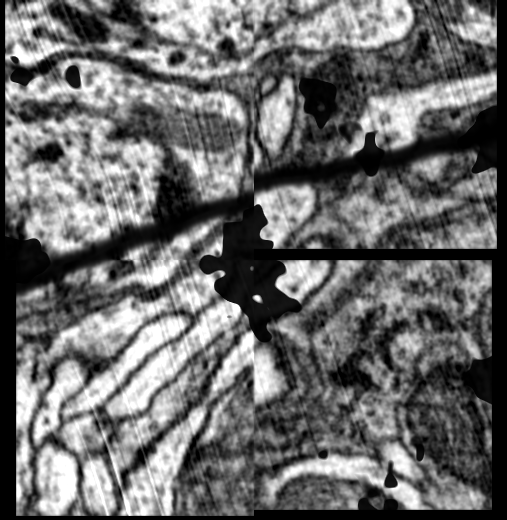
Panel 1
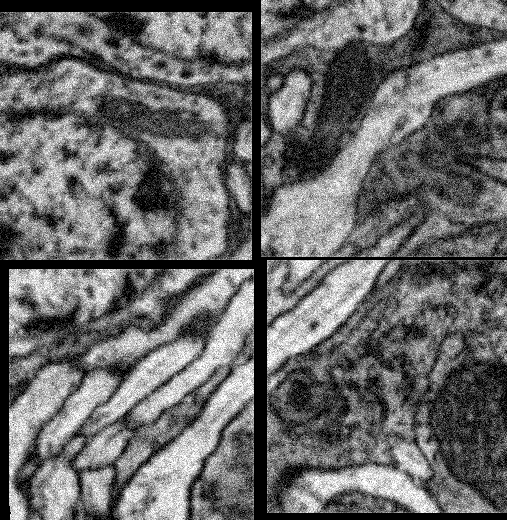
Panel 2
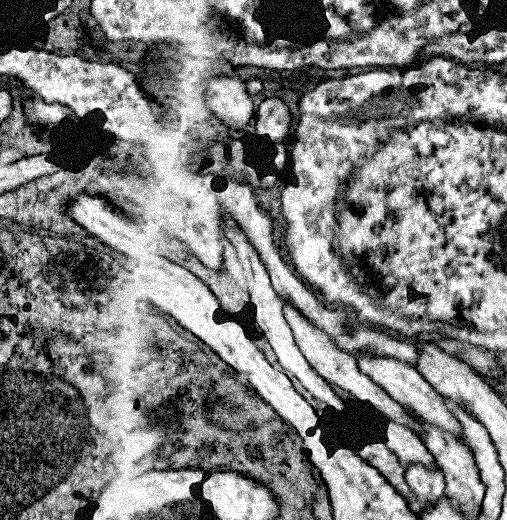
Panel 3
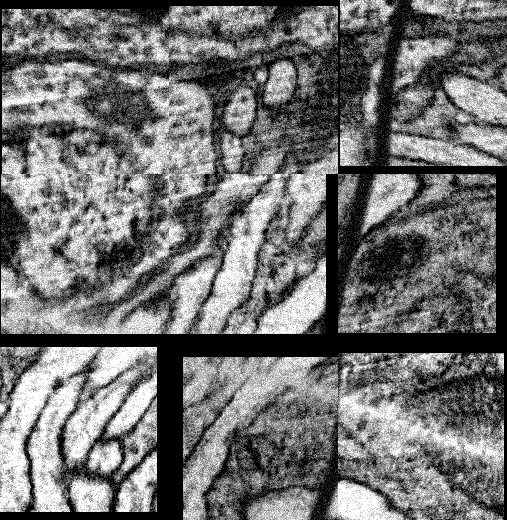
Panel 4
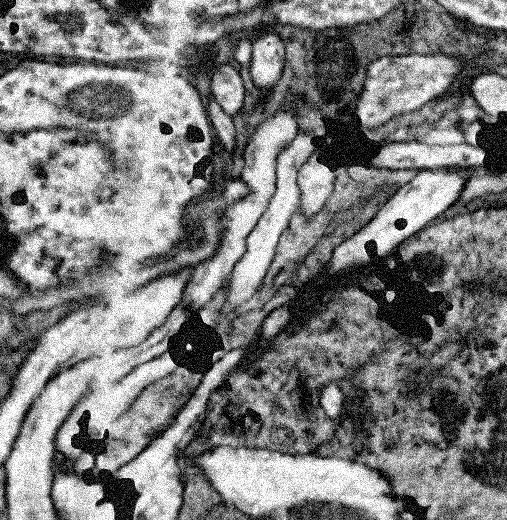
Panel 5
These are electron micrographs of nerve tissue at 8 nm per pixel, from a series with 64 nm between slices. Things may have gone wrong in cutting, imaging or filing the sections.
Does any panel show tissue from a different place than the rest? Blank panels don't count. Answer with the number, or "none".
none

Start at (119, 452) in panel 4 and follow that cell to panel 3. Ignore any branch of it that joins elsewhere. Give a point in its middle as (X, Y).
(428, 487)

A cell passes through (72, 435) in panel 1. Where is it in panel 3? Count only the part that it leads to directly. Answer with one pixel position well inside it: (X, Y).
(410, 449)

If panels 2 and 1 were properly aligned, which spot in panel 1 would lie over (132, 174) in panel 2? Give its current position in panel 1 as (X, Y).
(153, 191)

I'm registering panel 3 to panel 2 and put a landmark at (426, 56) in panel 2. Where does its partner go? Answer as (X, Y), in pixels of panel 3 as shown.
(81, 59)

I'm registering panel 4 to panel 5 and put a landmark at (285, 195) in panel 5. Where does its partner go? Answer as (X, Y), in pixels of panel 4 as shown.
(275, 178)

